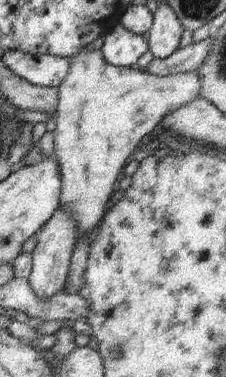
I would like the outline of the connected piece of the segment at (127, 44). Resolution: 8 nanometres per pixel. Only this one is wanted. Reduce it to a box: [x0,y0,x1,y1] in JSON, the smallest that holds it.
[100,23,149,68]

